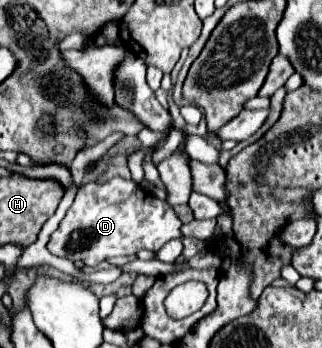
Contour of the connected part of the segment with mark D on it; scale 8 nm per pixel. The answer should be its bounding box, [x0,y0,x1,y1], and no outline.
[47,176,203,268]

